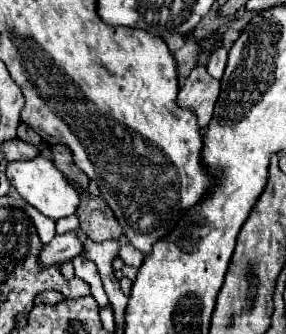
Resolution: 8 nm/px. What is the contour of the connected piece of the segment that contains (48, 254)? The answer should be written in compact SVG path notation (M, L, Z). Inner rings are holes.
M65 232L65 234L57 234L51 244L47 244L41 252L41 264L43 266L51 266L51 264L63 264L67 260L71 260L73 256L81 254L81 238L79 234L73 232Z

